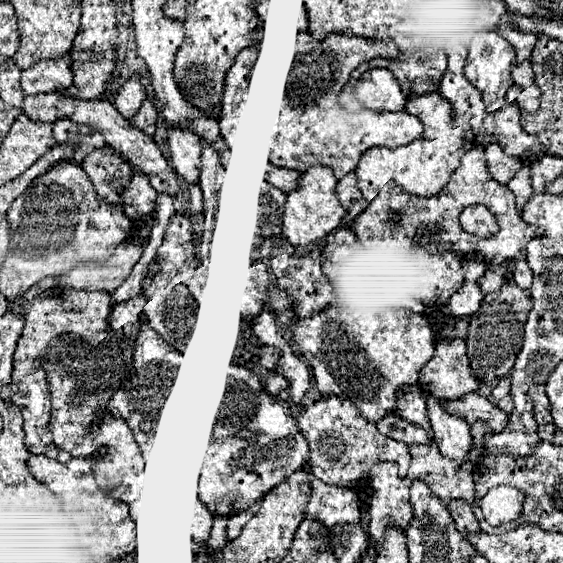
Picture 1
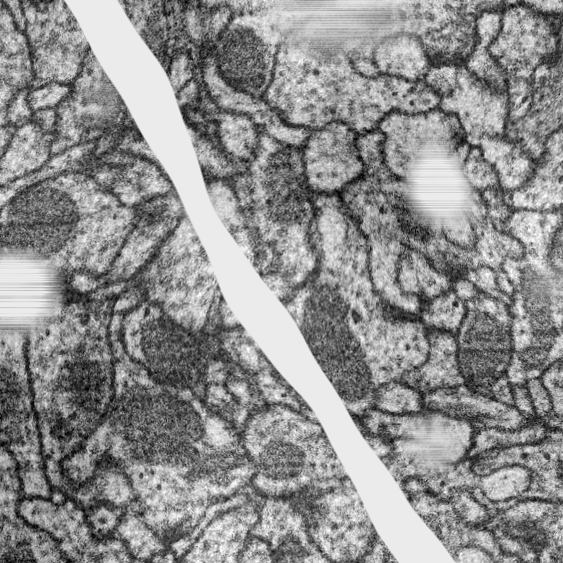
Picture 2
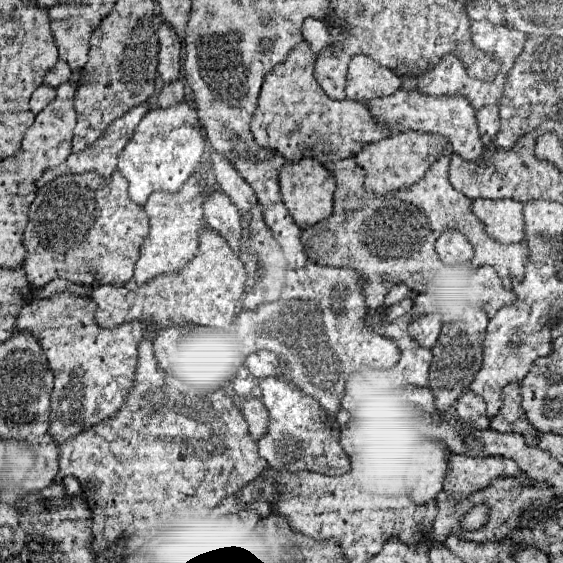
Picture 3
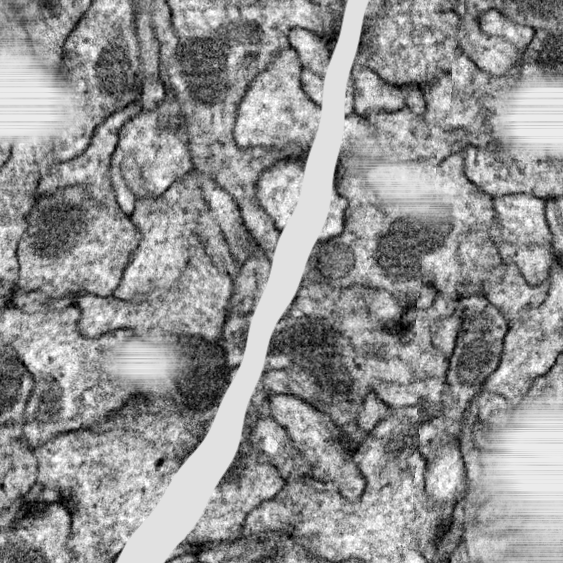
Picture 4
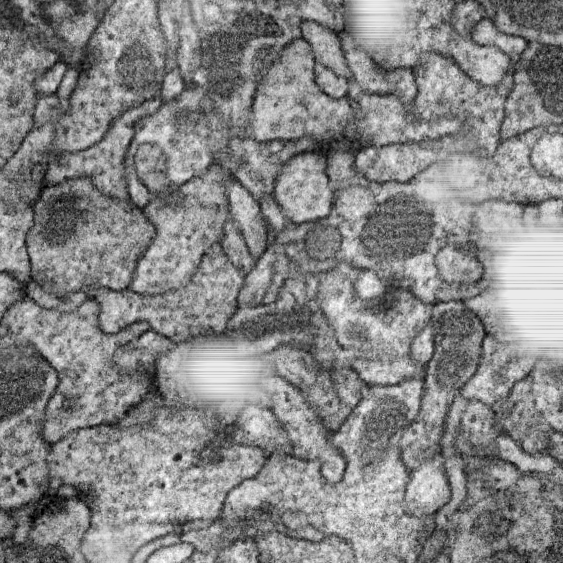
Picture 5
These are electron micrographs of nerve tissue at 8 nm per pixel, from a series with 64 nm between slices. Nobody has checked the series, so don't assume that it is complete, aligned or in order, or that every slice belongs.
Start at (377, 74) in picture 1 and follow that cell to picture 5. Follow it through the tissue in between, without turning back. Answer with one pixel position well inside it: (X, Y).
(370, 78)

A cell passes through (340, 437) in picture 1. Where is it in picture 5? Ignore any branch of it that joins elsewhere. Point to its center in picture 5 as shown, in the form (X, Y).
(309, 439)

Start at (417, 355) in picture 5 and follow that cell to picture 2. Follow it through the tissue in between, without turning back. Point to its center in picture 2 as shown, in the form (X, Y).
(446, 314)

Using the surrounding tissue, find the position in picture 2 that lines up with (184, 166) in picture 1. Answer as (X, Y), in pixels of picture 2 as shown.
(226, 139)

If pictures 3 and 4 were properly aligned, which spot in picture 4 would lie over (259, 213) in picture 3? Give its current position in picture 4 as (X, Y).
(240, 218)

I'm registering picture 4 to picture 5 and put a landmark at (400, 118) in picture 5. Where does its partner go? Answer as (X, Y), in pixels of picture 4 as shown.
(409, 135)

